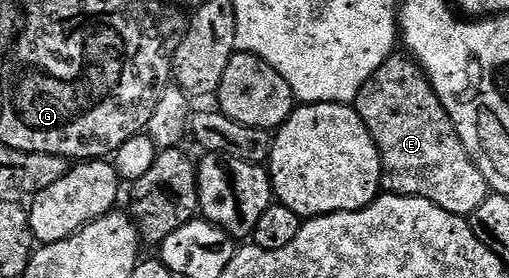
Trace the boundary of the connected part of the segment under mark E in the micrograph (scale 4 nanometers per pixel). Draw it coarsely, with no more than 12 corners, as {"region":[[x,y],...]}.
{"region":[[391,55],[355,111],[382,191],[469,218],[489,194],[410,55]]}

